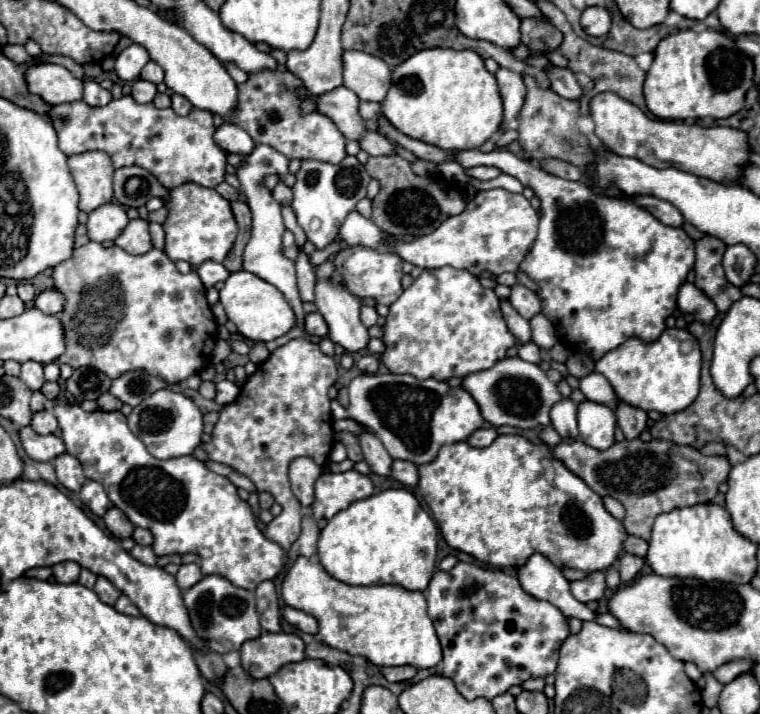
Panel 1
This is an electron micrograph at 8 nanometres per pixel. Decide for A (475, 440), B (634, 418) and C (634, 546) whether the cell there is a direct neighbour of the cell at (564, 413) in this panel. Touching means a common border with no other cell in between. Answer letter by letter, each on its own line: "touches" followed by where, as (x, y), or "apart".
A: apart
B: apart
C: apart

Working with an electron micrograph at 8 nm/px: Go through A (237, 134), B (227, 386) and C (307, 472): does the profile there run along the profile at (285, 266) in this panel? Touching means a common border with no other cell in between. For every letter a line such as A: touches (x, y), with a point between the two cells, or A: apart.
A: touches (250, 151)
B: apart
C: apart

